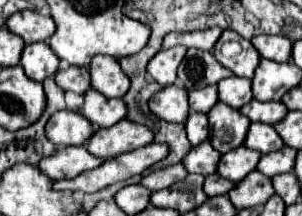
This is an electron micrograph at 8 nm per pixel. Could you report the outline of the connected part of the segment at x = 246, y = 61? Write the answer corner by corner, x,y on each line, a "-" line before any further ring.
239,39
239,43
241,43
241,53
235,55
235,57
223,57
221,51
219,51
219,49
221,49
219,43
215,45
213,55
215,55
215,59
217,59
223,67
231,69
235,75
251,79
251,77
253,77
253,71
255,71
255,67
257,67
257,61
261,59
261,55
259,55
257,49
251,45
251,41

